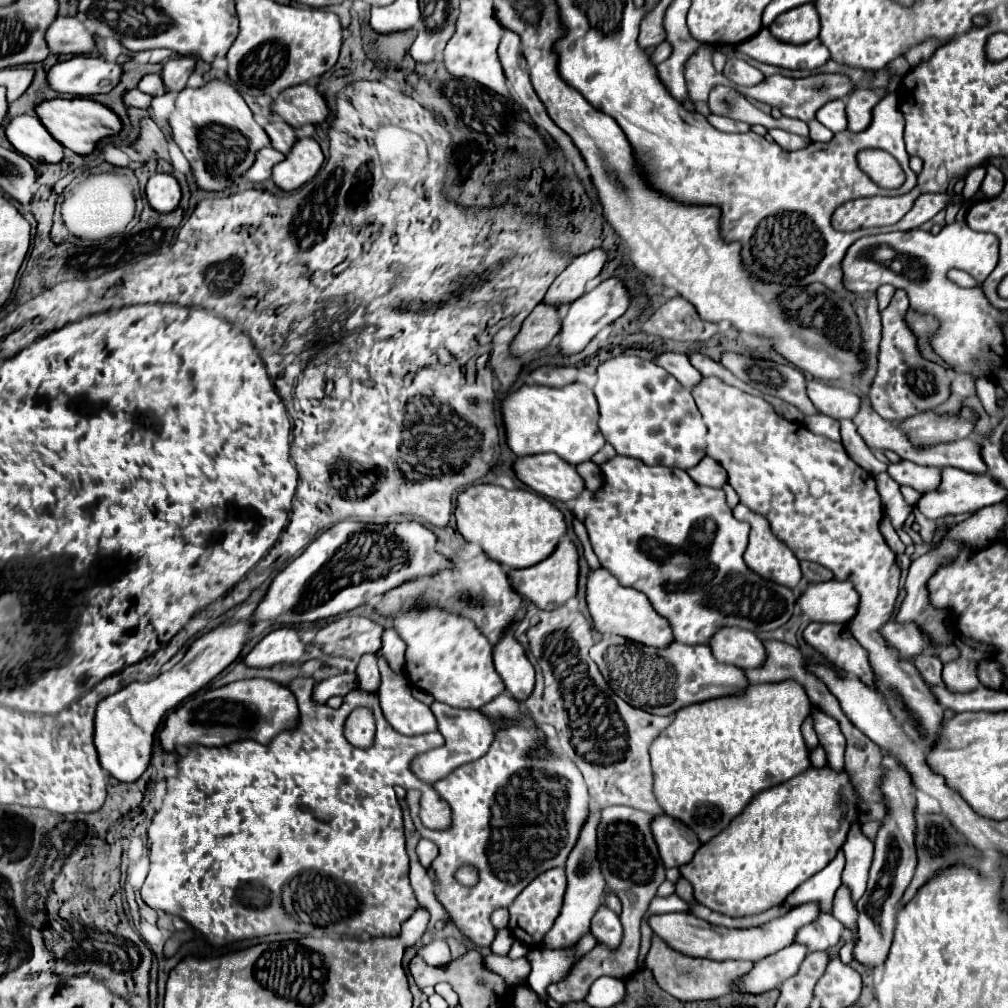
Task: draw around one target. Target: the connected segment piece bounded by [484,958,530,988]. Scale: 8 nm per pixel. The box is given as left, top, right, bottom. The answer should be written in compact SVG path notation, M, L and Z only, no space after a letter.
M526 958L520 960L484 960L486 970L494 970L498 972L506 984L510 984L510 988L514 988L520 978L526 978L530 974L530 964Z

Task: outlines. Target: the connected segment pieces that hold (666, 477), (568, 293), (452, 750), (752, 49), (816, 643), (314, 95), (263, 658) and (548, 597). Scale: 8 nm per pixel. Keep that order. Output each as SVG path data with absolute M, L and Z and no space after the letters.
M614 456L600 464L604 484L594 492L594 504L586 512L586 530L592 548L604 568L630 588L644 592L662 618L672 626L676 642L706 644L722 626L738 626L750 632L766 632L786 624L796 612L794 592L786 586L762 580L744 562L750 526L732 516L722 488L698 486L680 468L646 466L642 460Z
M594 248L586 254L576 256L572 264L554 280L544 302L554 304L554 306L572 304L576 298L584 294L586 284L602 272L606 258L608 254L602 248Z
M435 701L430 708L438 722L439 732L445 736L445 744L438 750L420 754L412 762L412 770L416 772L416 776L420 776L424 782L430 782L430 784L442 780L454 768L484 756L495 738L495 733L512 724L510 720L496 720L494 722L492 718L488 718L484 712L480 712L478 709L453 708L439 701Z
M762 28L758 34L754 34L750 40L744 40L742 44L736 46L738 52L780 68L790 68L790 70L812 70L828 62L830 54L826 46L814 38L804 44L790 44L774 38L768 28Z
M810 622L804 630L804 638L838 670L858 676L864 684L874 688L874 672L868 662L868 652L854 640L846 624Z
M316 84L290 86L274 100L274 114L284 118L292 128L306 124L320 124L328 118L330 110L324 94Z
M278 628L264 636L244 658L248 666L264 668L284 662L306 662L306 644L300 642L296 628Z
M562 536L558 546L556 546L556 552L550 554L544 562L538 562L536 566L522 568L522 570L508 570L508 576L510 576L510 584L512 584L514 592L518 592L524 600L532 602L536 608L540 608L540 610L560 608L560 606L564 606L564 602L568 598L576 596L576 588L578 588L578 552L576 552L576 546L572 544L572 540L568 536Z

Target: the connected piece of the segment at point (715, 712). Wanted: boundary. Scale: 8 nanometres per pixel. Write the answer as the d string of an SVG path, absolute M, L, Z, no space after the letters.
M796 680L748 684L742 694L714 698L678 710L674 722L662 730L650 746L654 794L664 812L690 826L698 834L700 842L708 842L712 836L720 834L732 818L746 808L754 794L778 786L810 768L810 752L800 732L810 710L812 704L808 694Z

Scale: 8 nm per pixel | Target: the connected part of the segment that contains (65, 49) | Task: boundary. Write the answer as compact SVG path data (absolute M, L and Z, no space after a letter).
M56 18L46 30L46 44L50 54L86 54L94 48L94 36L78 18Z

